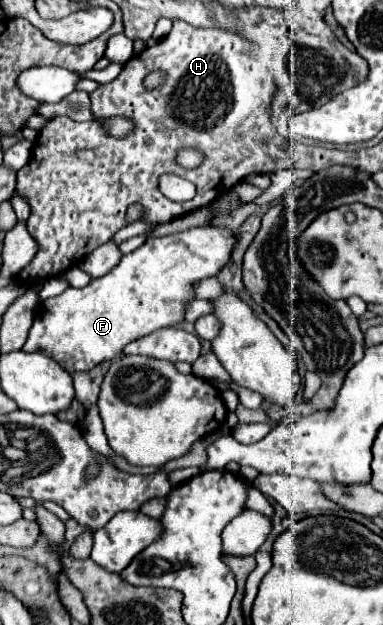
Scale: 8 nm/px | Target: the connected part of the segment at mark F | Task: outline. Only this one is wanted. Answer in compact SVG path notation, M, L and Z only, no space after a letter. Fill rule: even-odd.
M192 228L164 238L148 238L138 250L124 254L122 260L102 278L92 280L84 288L68 288L60 296L44 300L30 328L24 350L50 350L50 356L66 368L66 372L88 372L94 366L114 360L120 356L122 348L162 326L174 326L184 318L184 304L192 300L192 284L200 278L216 276L220 268L228 262L234 246L234 236L226 228Z

